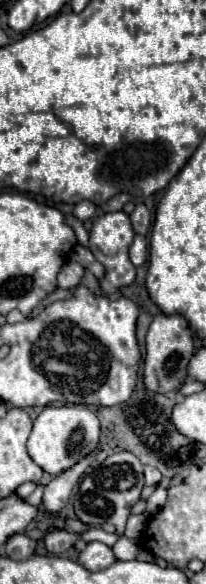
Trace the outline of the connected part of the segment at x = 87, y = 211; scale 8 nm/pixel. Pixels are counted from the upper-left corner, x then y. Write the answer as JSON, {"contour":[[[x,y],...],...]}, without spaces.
{"contour":[[[82,200],[82,202],[78,202],[76,206],[74,206],[74,212],[72,212],[78,220],[90,220],[90,218],[94,218],[94,214],[96,214],[96,206],[90,202],[90,200]]]}

